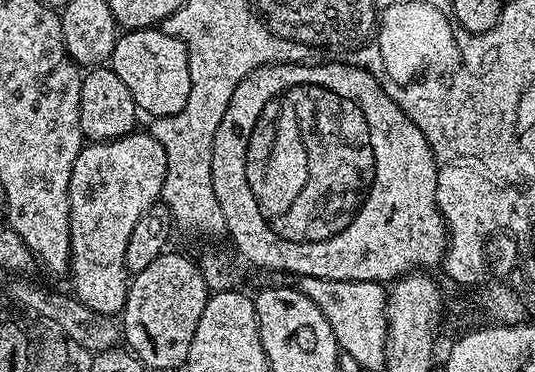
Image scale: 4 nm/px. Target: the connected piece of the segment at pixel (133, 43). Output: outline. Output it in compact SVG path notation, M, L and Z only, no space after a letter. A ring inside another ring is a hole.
M161 27L123 32L114 45L108 65L120 75L124 87L132 91L132 99L143 114L150 113L149 116L155 118L184 111L188 91L192 91L192 75L186 44L179 37L168 35Z

